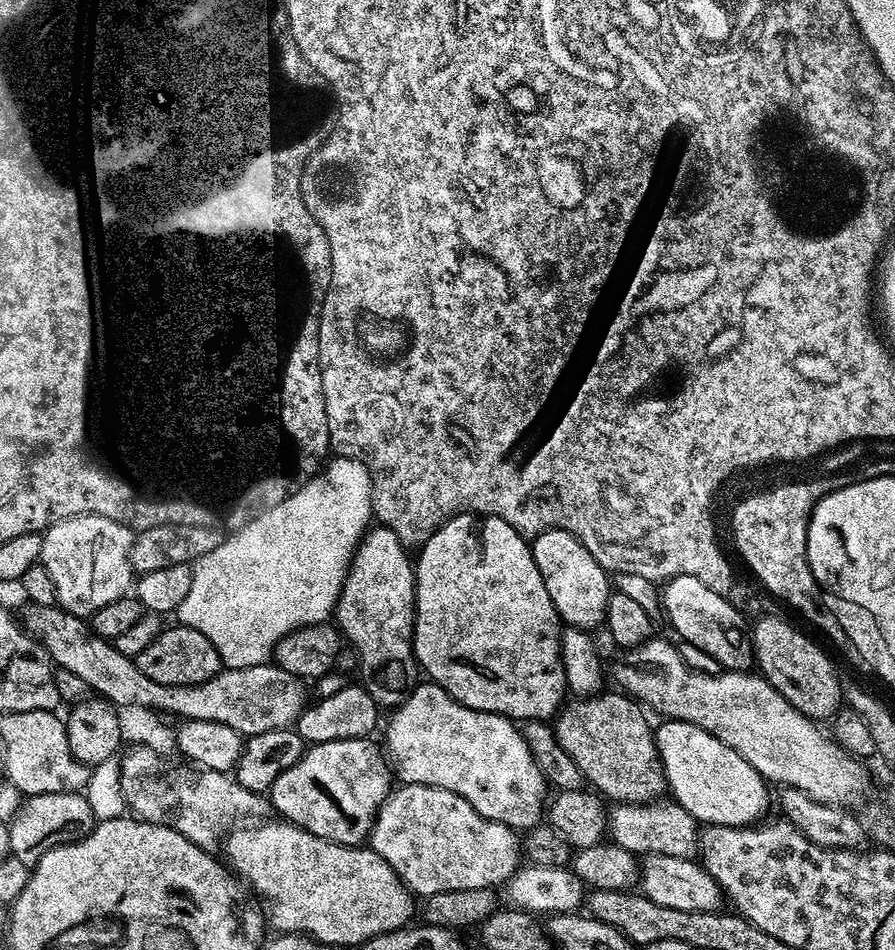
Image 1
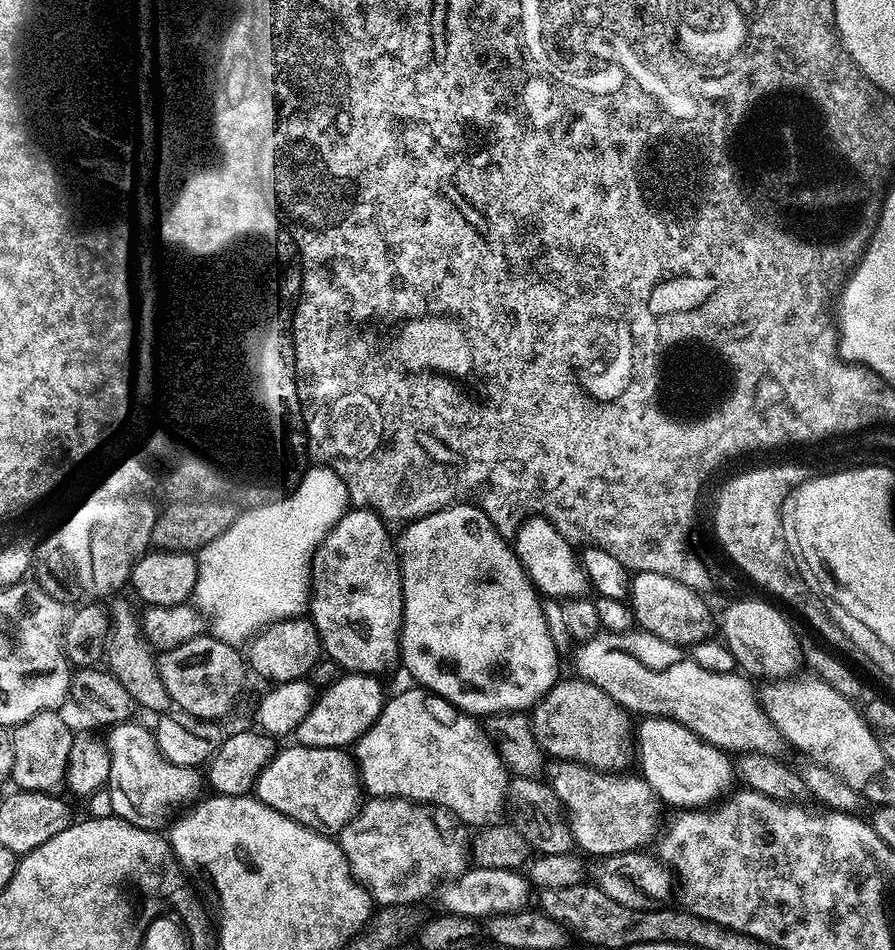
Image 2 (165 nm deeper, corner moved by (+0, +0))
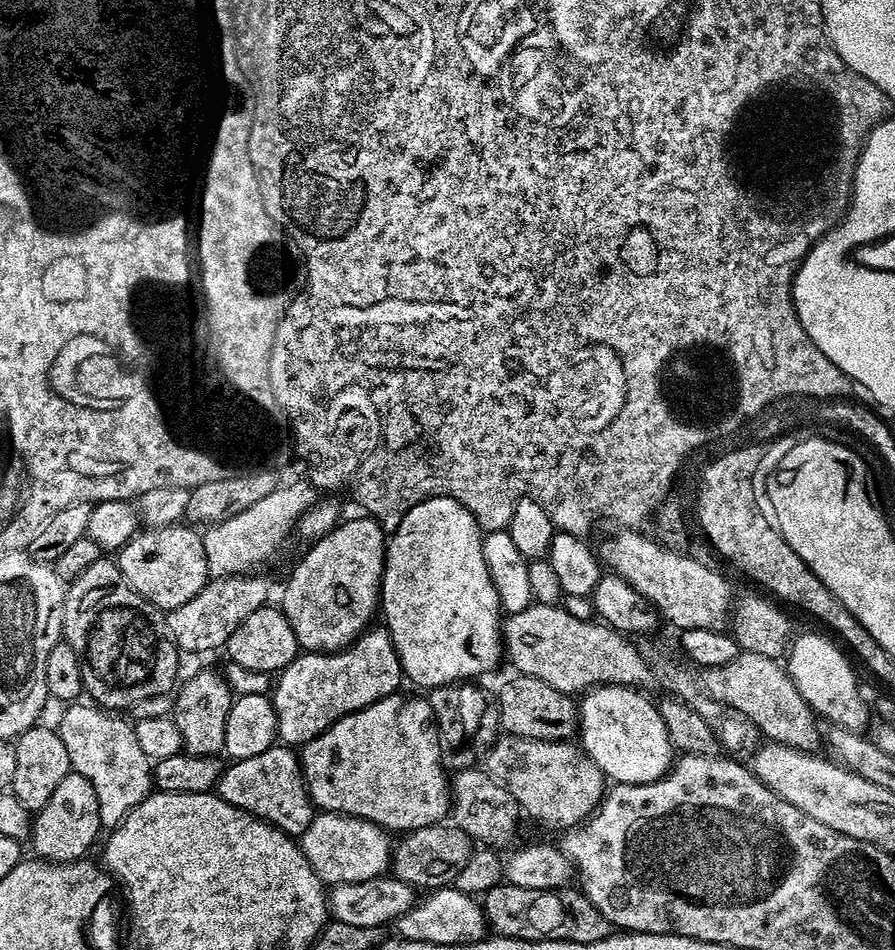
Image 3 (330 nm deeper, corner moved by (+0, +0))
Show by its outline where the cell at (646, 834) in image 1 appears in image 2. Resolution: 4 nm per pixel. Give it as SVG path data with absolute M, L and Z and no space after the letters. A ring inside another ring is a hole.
M557 760L549 765L547 783L566 817L566 827L577 849L589 852L592 858L601 858L644 846L640 844L646 843L652 832L657 804L652 787L645 780L636 774L620 776L624 774L602 772L569 760Z

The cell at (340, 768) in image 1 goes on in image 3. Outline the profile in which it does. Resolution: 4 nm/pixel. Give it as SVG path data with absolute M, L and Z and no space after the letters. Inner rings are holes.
M273 746L262 754L254 754L254 758L238 760L229 765L229 768L227 765L221 771L216 782L216 795L230 802L230 806L238 806L259 820L267 820L293 838L302 836L312 822L314 805L308 797L297 753L291 747Z

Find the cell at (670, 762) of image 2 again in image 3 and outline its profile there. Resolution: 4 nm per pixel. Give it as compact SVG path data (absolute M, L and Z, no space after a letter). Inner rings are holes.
M601 684L578 704L578 740L584 753L604 771L609 781L618 784L661 780L674 763L674 749L659 707L640 692L643 691L623 684Z

